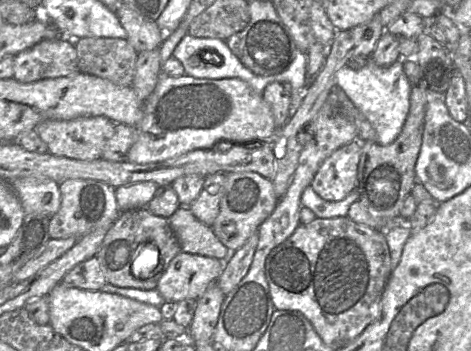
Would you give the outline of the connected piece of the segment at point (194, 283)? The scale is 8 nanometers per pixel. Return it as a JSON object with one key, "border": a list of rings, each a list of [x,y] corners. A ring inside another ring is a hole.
{"border":[[[179,252],[160,276],[156,289],[167,302],[197,300],[224,269],[224,259]]]}

